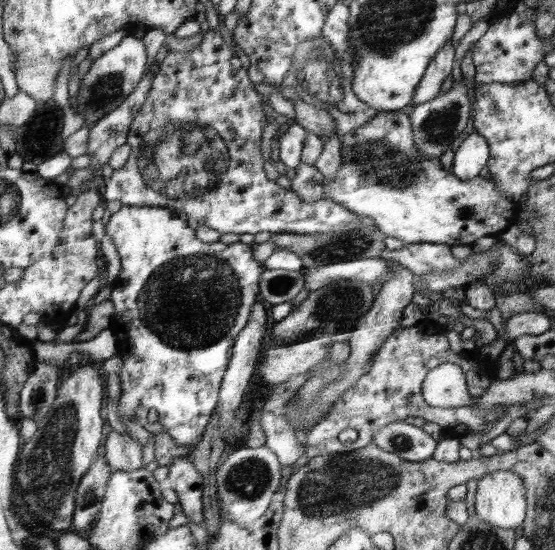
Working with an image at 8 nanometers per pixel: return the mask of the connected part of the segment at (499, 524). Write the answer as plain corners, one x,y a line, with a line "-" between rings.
500,470
477,480
477,517
496,528
521,527
527,519
528,504
524,480
516,473

